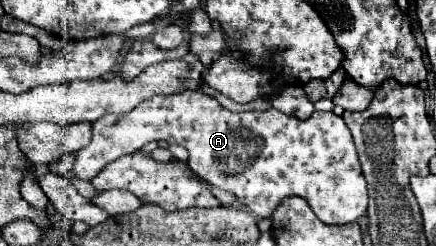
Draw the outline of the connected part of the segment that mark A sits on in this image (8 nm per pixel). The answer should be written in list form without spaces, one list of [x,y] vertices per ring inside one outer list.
[[[183,90],[177,92],[175,96],[151,96],[151,100],[145,100],[143,104],[139,104],[139,108],[133,108],[127,116],[121,118],[117,116],[99,118],[93,124],[91,144],[75,152],[77,160],[71,168],[71,174],[83,180],[91,180],[105,164],[125,154],[137,152],[143,144],[153,140],[159,142],[161,138],[169,144],[179,144],[187,148],[191,170],[197,176],[215,184],[217,188],[235,194],[235,198],[239,202],[244,202],[247,210],[257,218],[267,218],[269,212],[285,196],[305,198],[315,215],[325,224],[347,224],[367,212],[367,198],[369,198],[367,182],[361,174],[361,164],[357,160],[349,128],[343,124],[341,116],[335,116],[333,112],[315,110],[309,120],[295,120],[295,116],[287,116],[273,108],[263,112],[257,110],[229,112],[227,108],[219,106],[215,98],[193,90]]]

